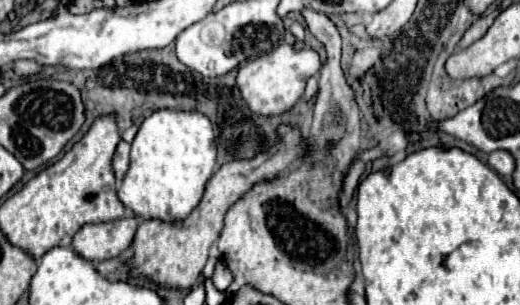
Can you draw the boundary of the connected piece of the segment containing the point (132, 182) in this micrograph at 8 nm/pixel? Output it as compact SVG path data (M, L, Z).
M157 110L139 126L131 144L131 166L117 190L125 208L143 220L185 220L203 198L207 180L215 172L215 134L207 116L199 112Z

